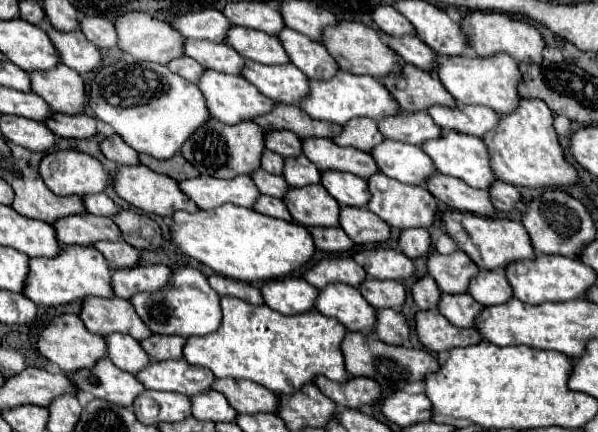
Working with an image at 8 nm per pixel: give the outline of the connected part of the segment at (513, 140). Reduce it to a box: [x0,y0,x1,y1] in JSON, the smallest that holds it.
[482,98,578,188]

